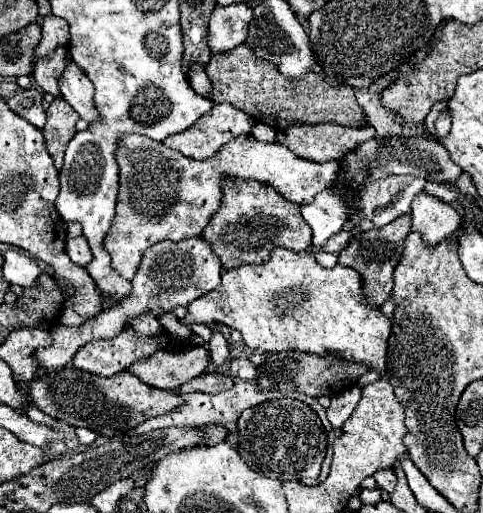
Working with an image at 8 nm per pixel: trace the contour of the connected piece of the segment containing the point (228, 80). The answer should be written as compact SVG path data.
M245 45L229 49L225 53L215 53L207 65L207 75L211 79L213 103L231 103L233 107L251 115L257 123L271 125L275 129L291 125L291 121L301 123L337 123L345 127L367 127L367 115L355 99L355 89L349 85L331 85L315 71L309 71L299 81L289 81L275 63L259 59L255 51Z

